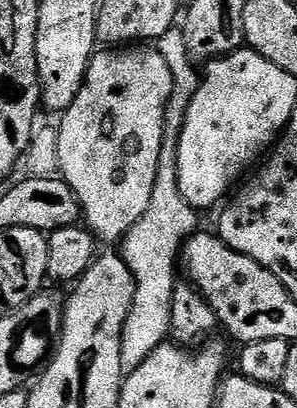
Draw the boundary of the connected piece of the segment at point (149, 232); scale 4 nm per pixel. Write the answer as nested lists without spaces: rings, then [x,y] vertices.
[[[182,27],[170,28],[157,41],[161,58],[169,66],[169,74],[173,74],[173,90],[169,94],[169,102],[163,119],[163,141],[161,142],[161,158],[157,166],[157,178],[153,182],[153,198],[149,198],[149,206],[145,214],[134,224],[121,241],[121,255],[135,279],[135,293],[129,314],[123,323],[121,338],[121,370],[126,374],[137,370],[153,350],[157,350],[168,339],[171,327],[169,314],[173,306],[173,290],[177,283],[175,263],[181,260],[183,245],[194,236],[200,227],[200,213],[181,194],[181,186],[177,182],[177,146],[179,135],[185,126],[185,114],[189,110],[189,102],[193,102],[193,94],[197,94],[201,79],[200,69],[191,55],[189,46],[185,46],[185,34]]]

